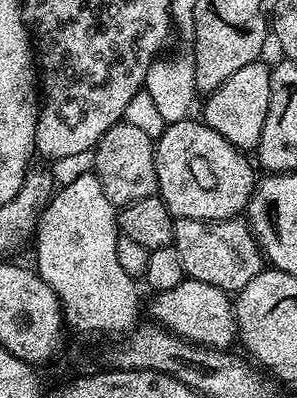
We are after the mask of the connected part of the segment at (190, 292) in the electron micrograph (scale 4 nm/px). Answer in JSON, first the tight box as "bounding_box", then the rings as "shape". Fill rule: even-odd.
{"bounding_box":[149,278,238,350],"shape":[[[183,278],[180,286],[172,290],[154,292],[150,300],[149,319],[153,323],[162,325],[175,332],[181,340],[189,340],[192,344],[202,344],[205,348],[217,348],[226,350],[231,347],[230,343],[235,343],[238,323],[234,320],[234,302],[231,293],[220,290],[216,286],[208,286],[208,282]]]}

